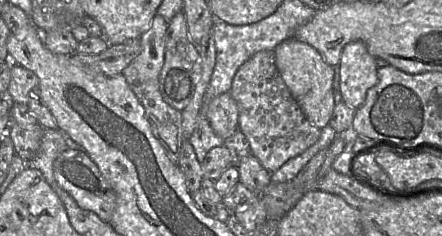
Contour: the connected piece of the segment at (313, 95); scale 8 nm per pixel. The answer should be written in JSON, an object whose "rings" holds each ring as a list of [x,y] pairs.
{"rings":[[[295,38],[287,39],[277,45],[274,49],[274,58],[282,80],[306,119],[317,128],[323,129],[328,125],[335,106],[333,67],[324,61],[315,48]]]}

